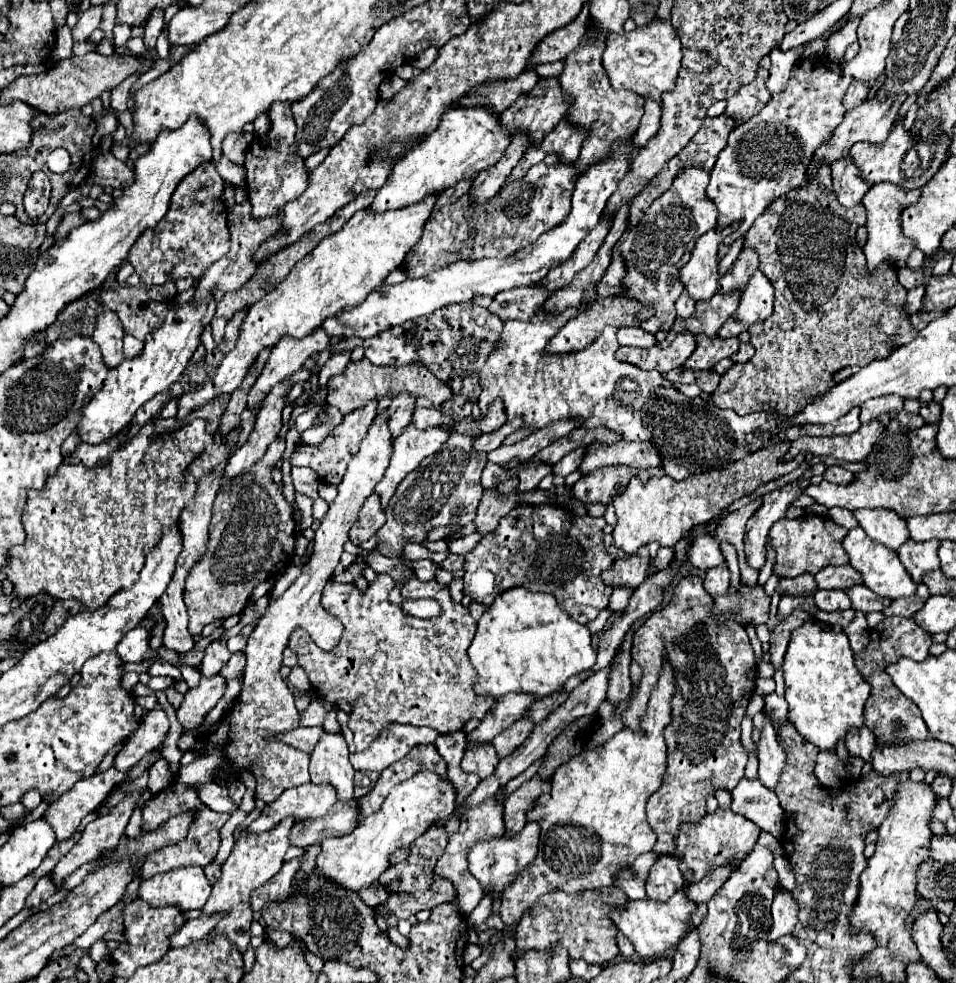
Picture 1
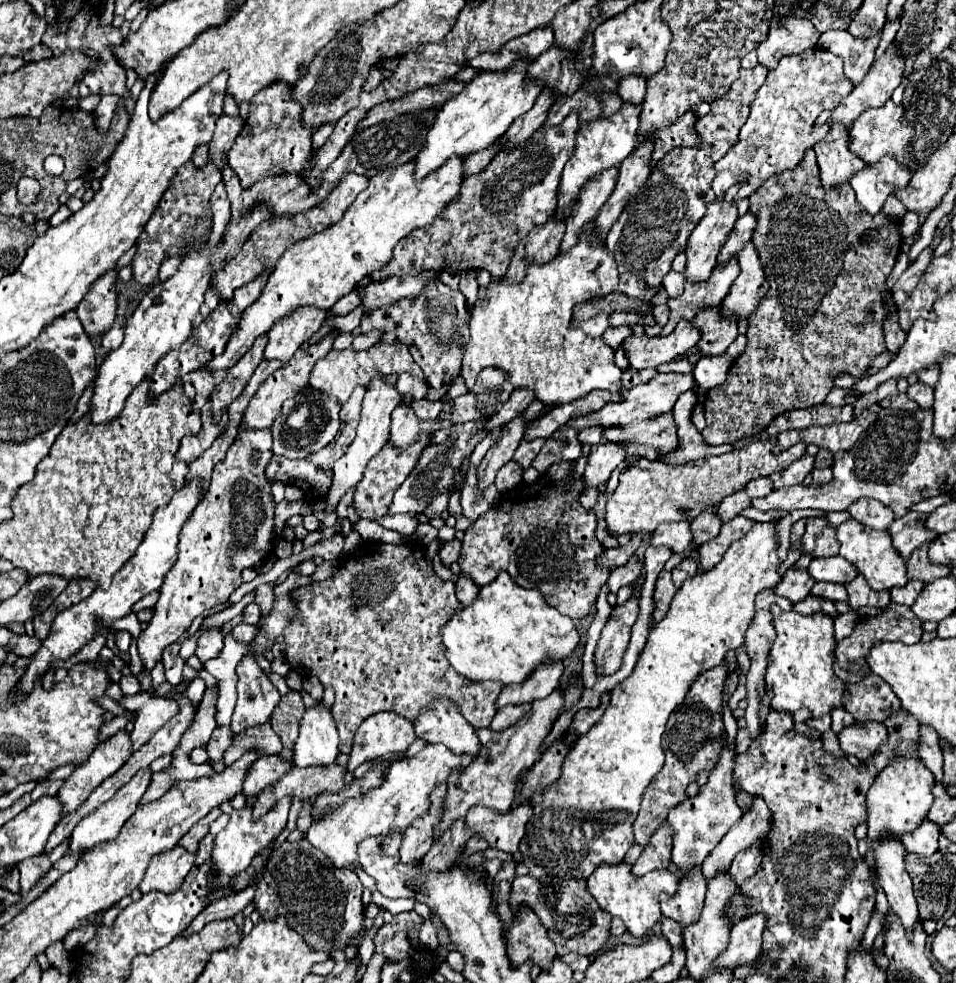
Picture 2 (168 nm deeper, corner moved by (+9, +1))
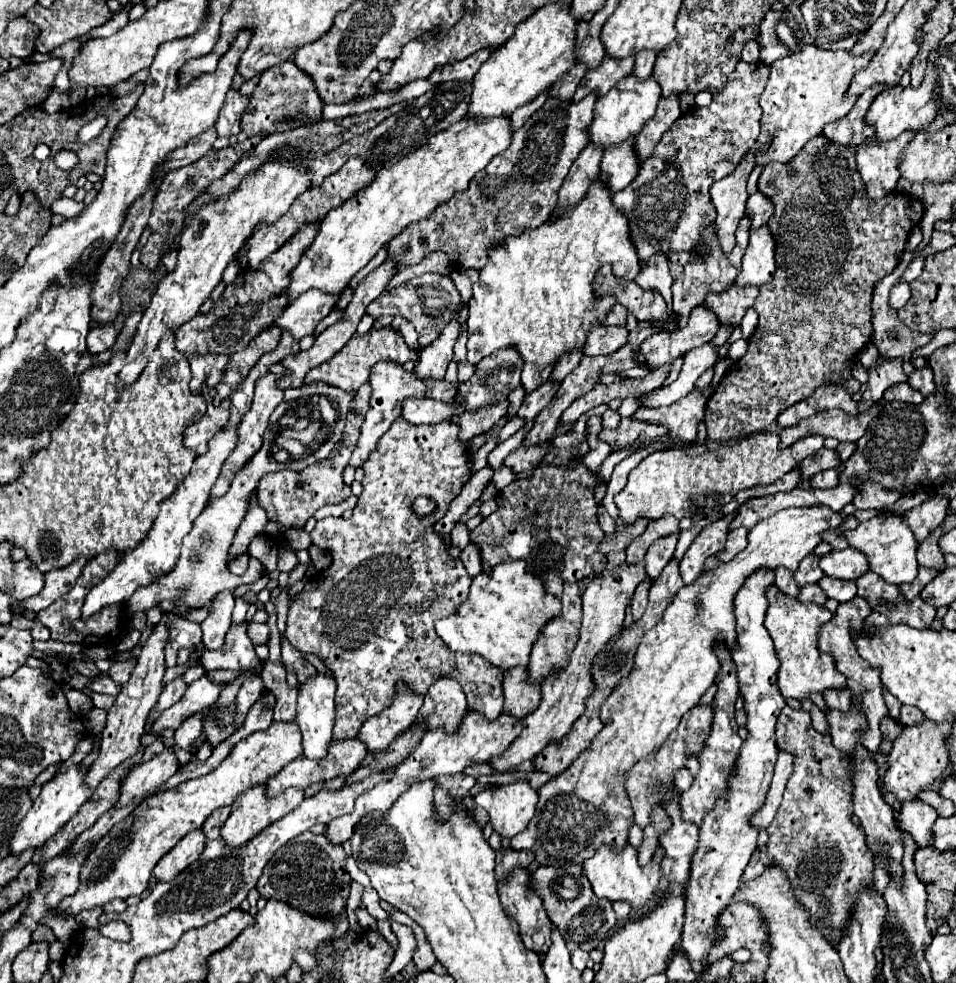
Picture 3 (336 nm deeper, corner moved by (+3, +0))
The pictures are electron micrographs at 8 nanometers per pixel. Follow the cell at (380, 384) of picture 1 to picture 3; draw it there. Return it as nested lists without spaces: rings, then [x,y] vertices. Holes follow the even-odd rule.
[[[385,326],[385,328],[379,328],[379,330],[369,330],[363,336],[353,336],[345,344],[345,350],[341,350],[341,354],[335,354],[329,362],[323,362],[321,366],[309,370],[309,374],[305,376],[305,384],[311,384],[311,382],[319,380],[319,382],[325,382],[325,384],[331,384],[331,386],[339,386],[347,392],[353,392],[361,384],[369,382],[369,372],[371,372],[373,364],[377,364],[379,360],[395,360],[399,364],[405,364],[407,360],[417,362],[419,354],[415,350],[411,350],[405,344],[403,336],[391,326]]]

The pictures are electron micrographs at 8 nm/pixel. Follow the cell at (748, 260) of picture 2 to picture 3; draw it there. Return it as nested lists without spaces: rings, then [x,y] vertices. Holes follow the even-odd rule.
[[[769,226],[751,230],[749,246],[743,256],[743,270],[737,274],[737,286],[761,286],[773,280],[775,274],[775,242]]]

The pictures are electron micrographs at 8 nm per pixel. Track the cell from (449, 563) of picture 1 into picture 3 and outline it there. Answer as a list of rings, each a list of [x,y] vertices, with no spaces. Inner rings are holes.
[[[457,522],[455,528],[451,530],[451,542],[457,548],[465,548],[469,544],[469,530],[467,530],[467,526],[463,522]]]

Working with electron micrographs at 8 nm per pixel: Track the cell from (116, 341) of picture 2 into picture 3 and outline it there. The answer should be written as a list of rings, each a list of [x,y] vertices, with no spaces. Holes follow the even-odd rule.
[[[99,324],[89,330],[87,346],[91,354],[101,354],[105,350],[111,350],[115,340],[117,340],[117,330],[113,328],[113,324]]]

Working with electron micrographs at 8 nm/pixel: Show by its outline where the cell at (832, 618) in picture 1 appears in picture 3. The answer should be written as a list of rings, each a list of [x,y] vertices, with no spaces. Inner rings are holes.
[[[819,584],[803,586],[797,598],[799,598],[801,602],[815,602],[815,604],[821,604],[821,606],[823,606],[825,600],[827,600],[827,596],[825,596],[825,592],[819,588]]]

